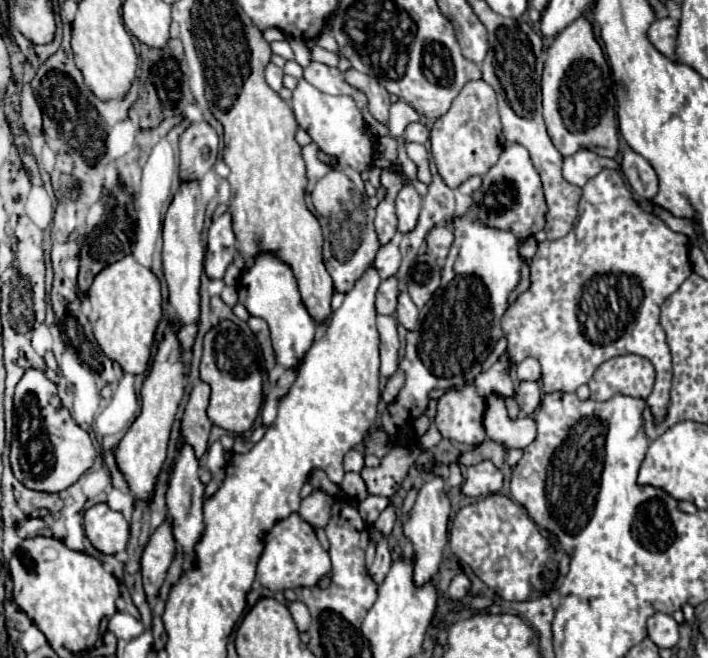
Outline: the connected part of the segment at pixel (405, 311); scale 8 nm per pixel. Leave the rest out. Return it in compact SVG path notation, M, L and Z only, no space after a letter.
M402 292L400 296L398 296L398 308L396 308L396 318L398 318L398 322L406 328L406 330L416 330L416 322L418 322L418 308L416 308L416 304L412 302L412 298L406 294L406 292Z

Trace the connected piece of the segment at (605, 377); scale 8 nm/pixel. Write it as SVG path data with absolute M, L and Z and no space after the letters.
M634 354L606 360L588 382L592 400L608 400L614 394L646 398L650 394L650 384L650 364L646 364L646 358Z

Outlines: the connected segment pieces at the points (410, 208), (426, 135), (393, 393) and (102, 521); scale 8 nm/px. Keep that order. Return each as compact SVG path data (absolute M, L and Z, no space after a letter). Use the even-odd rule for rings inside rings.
M414 184L402 186L396 196L396 216L398 216L398 232L408 234L416 228L420 216L422 200L414 188Z
M416 122L416 124L410 124L406 128L406 140L408 142L418 142L418 144L426 144L430 140L430 132L424 124Z
M401 374L395 375L394 379L392 378L389 382L387 382L381 394L381 398L383 398L384 402L387 404L393 402L403 386L403 383L404 375Z
M96 504L86 510L86 536L102 554L116 554L126 550L130 538L130 524L122 512L110 510L106 504Z

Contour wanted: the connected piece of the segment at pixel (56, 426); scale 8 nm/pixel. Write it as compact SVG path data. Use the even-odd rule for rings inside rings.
M26 370L14 394L14 442L10 452L14 476L32 490L62 492L92 468L94 458L96 448L88 432L70 418L56 394L56 384L50 382L42 370ZM38 436L44 438L44 452L32 462L26 454L26 444Z

